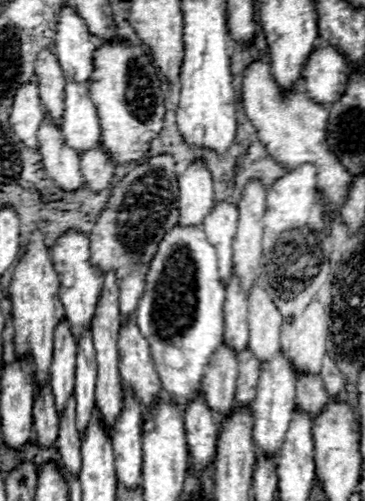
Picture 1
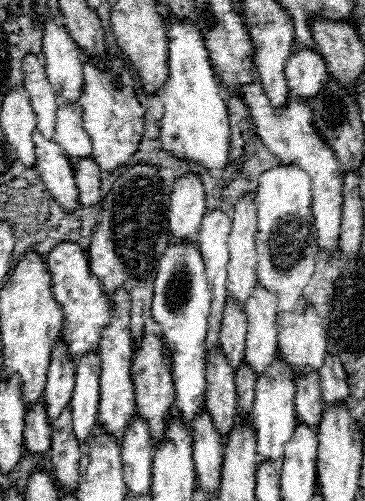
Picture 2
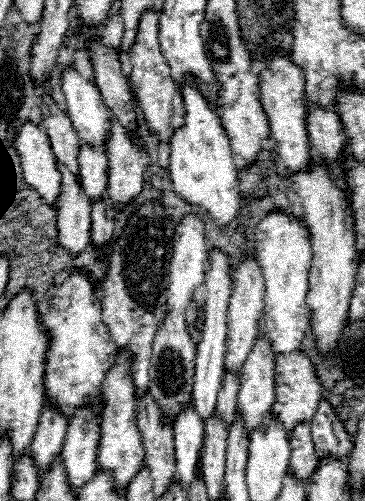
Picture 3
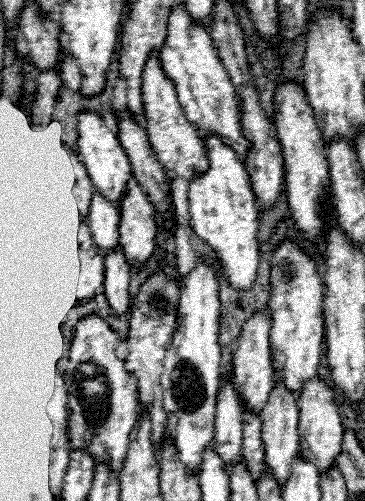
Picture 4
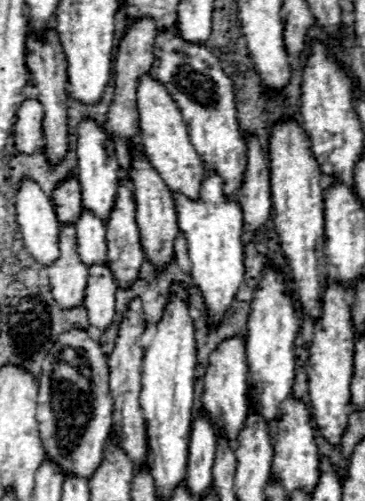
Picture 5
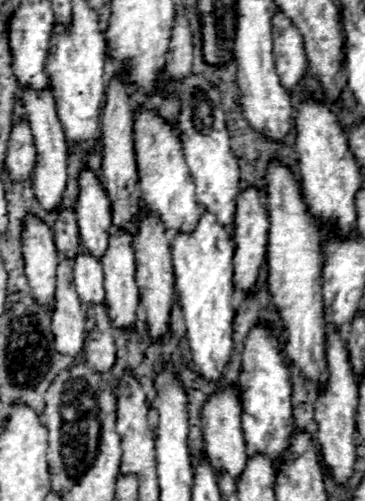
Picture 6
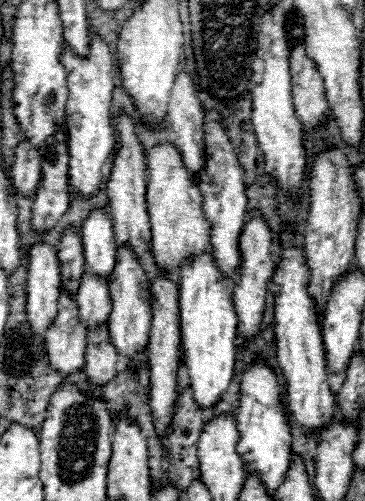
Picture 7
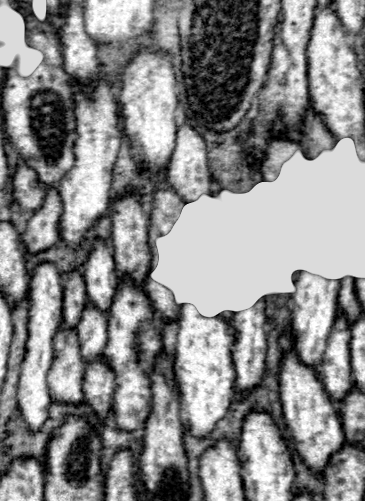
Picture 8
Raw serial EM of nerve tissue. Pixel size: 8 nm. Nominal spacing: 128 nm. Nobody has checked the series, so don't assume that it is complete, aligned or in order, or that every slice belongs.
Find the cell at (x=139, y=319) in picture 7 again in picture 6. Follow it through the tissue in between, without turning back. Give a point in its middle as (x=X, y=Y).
(x=121, y=290)

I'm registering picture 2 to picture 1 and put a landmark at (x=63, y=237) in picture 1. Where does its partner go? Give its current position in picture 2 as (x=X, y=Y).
(x=61, y=226)

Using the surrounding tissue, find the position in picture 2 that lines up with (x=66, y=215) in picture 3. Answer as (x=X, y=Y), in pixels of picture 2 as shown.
(x=54, y=204)

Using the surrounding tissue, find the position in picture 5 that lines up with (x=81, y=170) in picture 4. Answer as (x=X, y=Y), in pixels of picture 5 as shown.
(x=70, y=151)

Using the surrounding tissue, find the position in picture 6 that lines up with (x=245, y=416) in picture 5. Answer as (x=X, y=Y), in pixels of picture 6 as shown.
(x=247, y=424)

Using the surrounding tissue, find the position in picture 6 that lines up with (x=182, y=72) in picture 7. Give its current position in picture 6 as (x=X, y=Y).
(x=172, y=77)

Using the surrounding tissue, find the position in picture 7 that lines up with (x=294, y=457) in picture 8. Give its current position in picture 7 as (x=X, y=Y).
(x=290, y=461)

